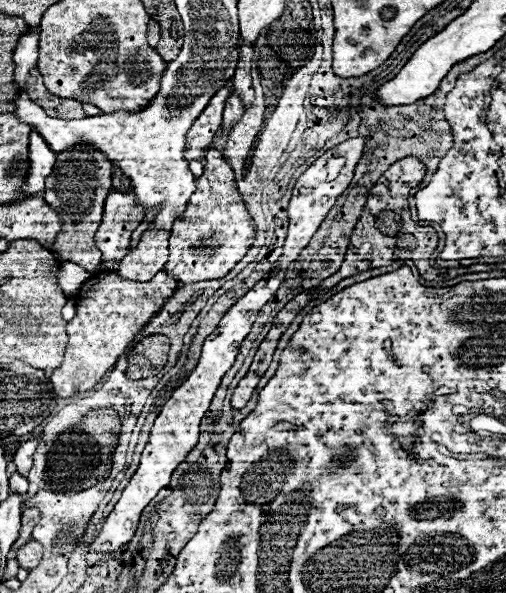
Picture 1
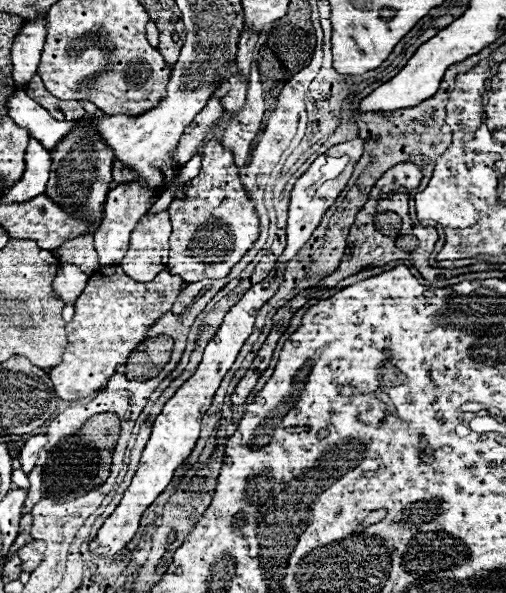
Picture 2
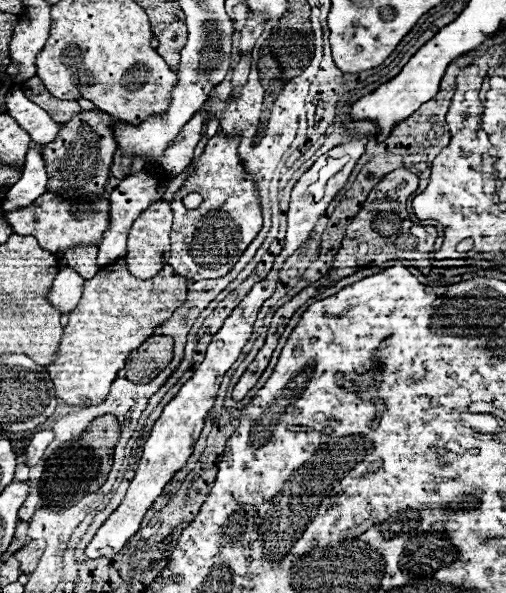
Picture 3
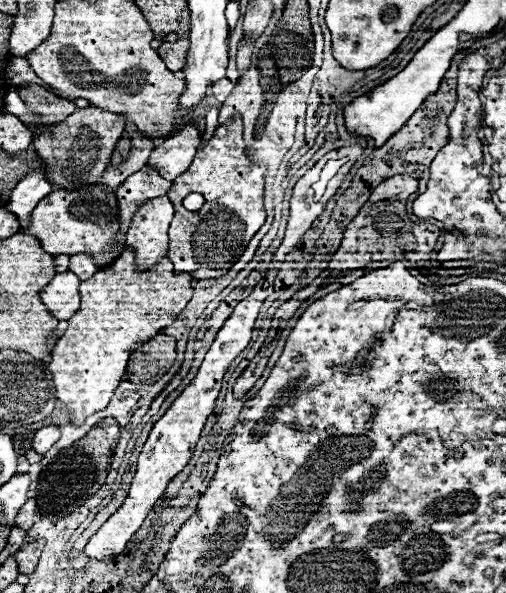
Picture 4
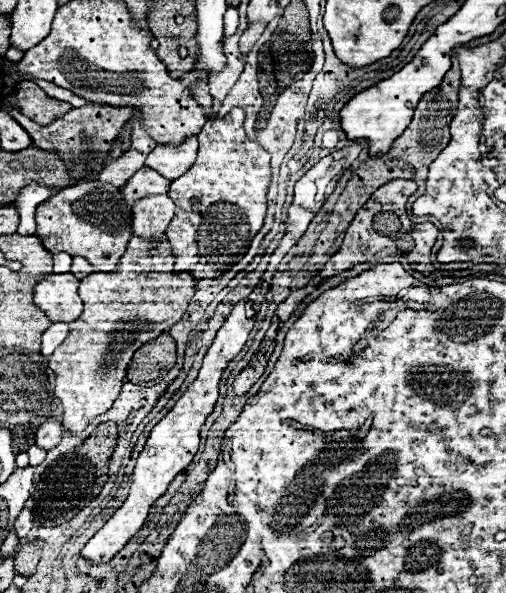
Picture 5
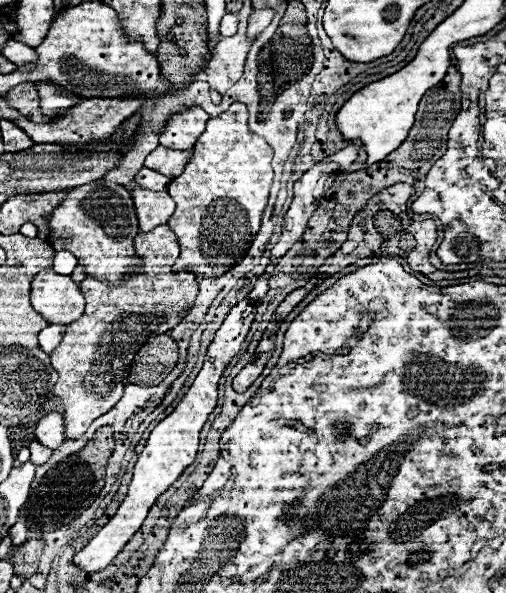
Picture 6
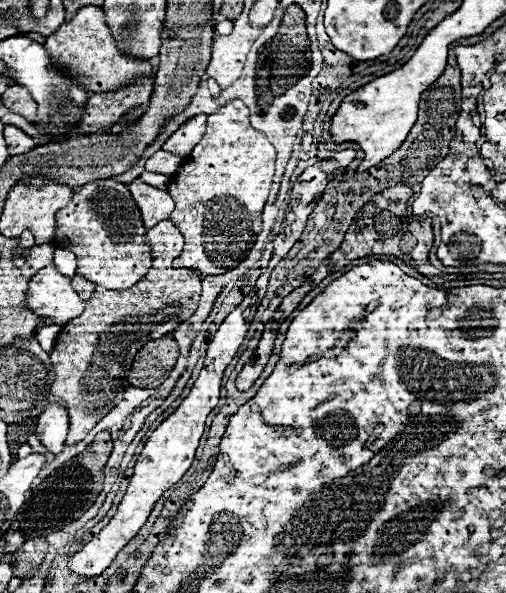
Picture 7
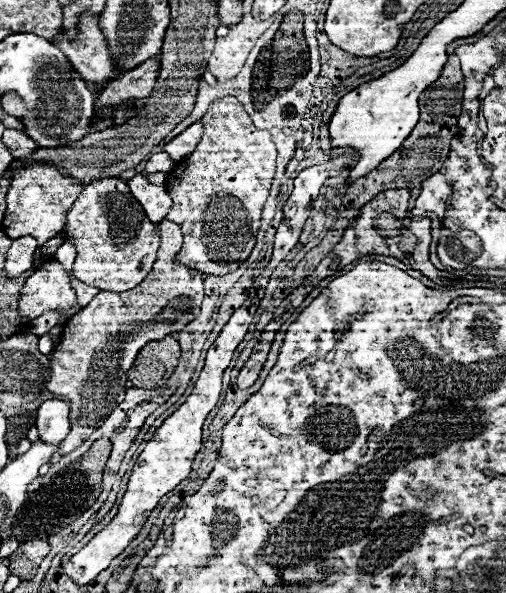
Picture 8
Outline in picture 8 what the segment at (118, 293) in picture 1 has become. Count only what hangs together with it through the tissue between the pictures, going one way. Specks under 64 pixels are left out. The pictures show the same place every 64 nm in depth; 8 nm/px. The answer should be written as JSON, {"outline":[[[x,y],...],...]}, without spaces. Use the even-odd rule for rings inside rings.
{"outline":[[[162,220],[158,224],[158,236],[158,260],[144,282],[124,294],[100,290],[86,308],[62,326],[60,344],[56,344],[52,352],[52,378],[48,382],[50,392],[70,400],[72,428],[60,444],[62,456],[78,448],[124,400],[126,370],[130,370],[138,350],[142,350],[146,342],[182,330],[200,312],[206,274],[174,264],[182,248],[182,232],[174,222]]]}

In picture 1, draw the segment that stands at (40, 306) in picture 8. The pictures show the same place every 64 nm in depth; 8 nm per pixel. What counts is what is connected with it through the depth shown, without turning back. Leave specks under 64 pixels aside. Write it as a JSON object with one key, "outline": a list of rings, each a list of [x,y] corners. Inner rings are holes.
{"outline":[[[62,262],[62,268],[58,272],[58,284],[62,288],[62,292],[68,296],[68,298],[74,298],[80,290],[80,286],[90,278],[90,274],[80,268],[80,266],[74,266],[72,262]]]}

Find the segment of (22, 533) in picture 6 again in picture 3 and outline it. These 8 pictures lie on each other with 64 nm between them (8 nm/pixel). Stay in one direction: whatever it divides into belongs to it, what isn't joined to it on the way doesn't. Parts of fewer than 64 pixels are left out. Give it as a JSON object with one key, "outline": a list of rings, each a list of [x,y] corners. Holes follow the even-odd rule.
{"outline":[[[30,482],[30,494],[28,494],[28,498],[24,500],[24,504],[22,504],[22,508],[20,508],[20,514],[18,514],[20,520],[30,520],[38,504],[40,504],[38,484],[36,484],[36,482]]]}

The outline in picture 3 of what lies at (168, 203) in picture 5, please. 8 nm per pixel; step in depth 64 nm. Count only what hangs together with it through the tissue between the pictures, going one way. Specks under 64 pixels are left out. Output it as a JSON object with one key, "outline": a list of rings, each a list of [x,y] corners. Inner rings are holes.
{"outline":[[[154,202],[148,210],[144,210],[136,218],[136,222],[130,228],[128,254],[126,254],[126,266],[132,276],[148,280],[154,278],[164,268],[170,254],[170,226],[172,226],[172,210],[164,202]]]}

